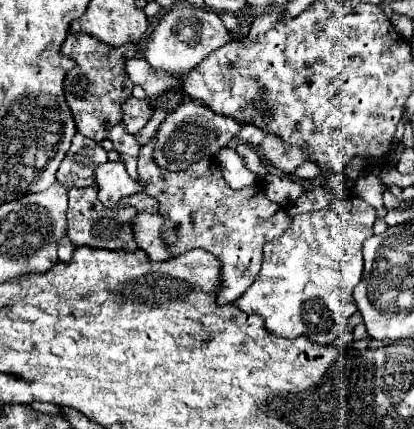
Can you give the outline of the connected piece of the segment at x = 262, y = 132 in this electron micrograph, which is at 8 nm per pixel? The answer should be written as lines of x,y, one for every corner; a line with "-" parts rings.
248,123
248,125
244,125
244,129
240,131
240,139
242,141
248,141
250,145
260,145
262,141
264,141
264,137
268,135
268,131
266,129
260,129
260,127
256,127
256,125
252,125
252,123

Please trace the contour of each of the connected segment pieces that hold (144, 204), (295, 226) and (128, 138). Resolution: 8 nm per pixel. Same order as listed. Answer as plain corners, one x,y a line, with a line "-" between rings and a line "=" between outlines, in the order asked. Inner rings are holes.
134,193
134,195
130,195
130,197
124,197
124,199
120,201
120,205
134,205
136,209
146,211
146,213
158,213
158,211
160,211
158,201
152,199
152,197
148,197
146,193
=
354,195
332,201
328,209
296,215
282,237
264,245
262,269
234,305
264,317
266,329
278,337
308,335
322,345
334,343
352,313
356,313
352,291
364,271
362,243
374,235
374,219
376,209
=
118,123
118,125
110,131
110,141
114,143
114,149
120,151
120,157
124,159
130,177
132,177
132,179
138,179
136,163
138,163
138,153
140,153
140,147
142,147
142,145
136,141
136,135
128,133
124,123

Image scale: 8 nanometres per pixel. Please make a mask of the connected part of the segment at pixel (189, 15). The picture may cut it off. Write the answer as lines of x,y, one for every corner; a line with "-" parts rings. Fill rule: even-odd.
180,5
180,7
174,7
170,13
166,13
160,25
154,29
154,33
148,37
144,59
154,69
164,69
180,77
192,71
204,57
208,57
208,53
220,49
230,41
232,41
232,35
226,29
226,25
220,21
218,13
202,11
192,5

